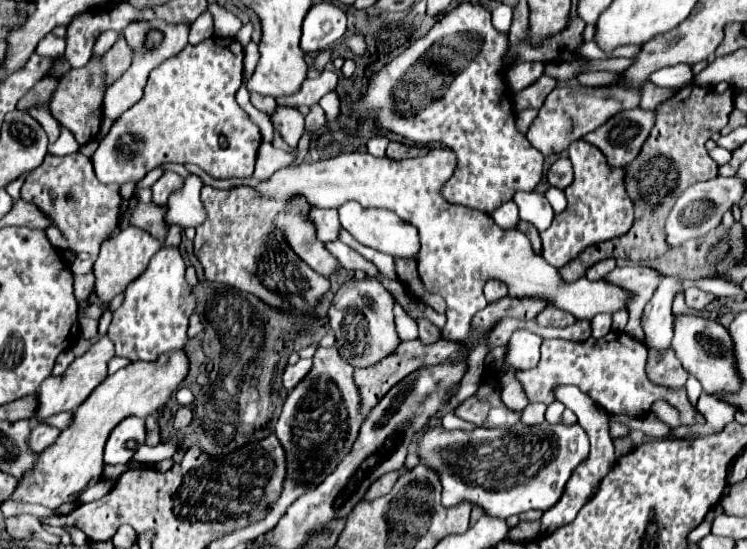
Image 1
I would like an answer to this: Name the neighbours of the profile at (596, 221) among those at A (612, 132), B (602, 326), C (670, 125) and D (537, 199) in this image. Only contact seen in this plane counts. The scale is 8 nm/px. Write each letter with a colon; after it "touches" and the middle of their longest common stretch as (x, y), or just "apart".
A: touches (603, 154)
B: apart
C: touches (616, 236)
D: touches (549, 225)

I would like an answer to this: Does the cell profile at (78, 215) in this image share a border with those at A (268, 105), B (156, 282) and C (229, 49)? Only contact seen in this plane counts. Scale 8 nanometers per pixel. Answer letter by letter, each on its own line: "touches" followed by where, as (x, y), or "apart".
A: apart
B: apart
C: touches (98, 178)

